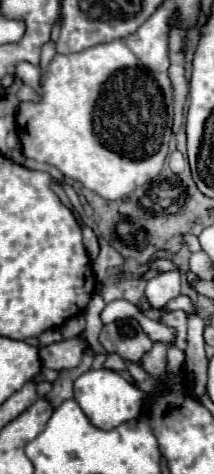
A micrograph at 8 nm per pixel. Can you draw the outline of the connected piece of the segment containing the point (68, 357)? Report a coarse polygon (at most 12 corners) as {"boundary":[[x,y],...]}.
{"boundary":[[82,335],[40,349],[48,369],[72,369],[82,361]]}

